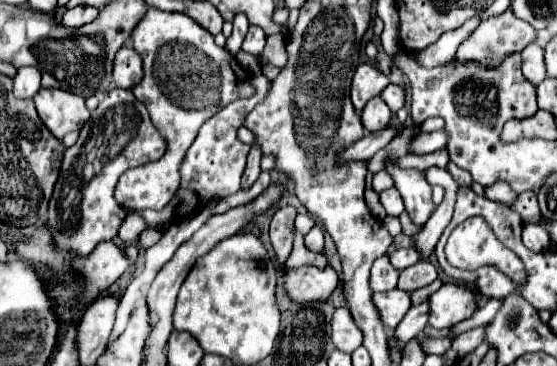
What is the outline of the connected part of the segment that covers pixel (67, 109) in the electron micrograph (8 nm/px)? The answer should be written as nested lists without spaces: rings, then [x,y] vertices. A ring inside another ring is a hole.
[[[41,89],[33,101],[41,121],[57,139],[81,129],[89,119],[85,99],[63,89]]]

